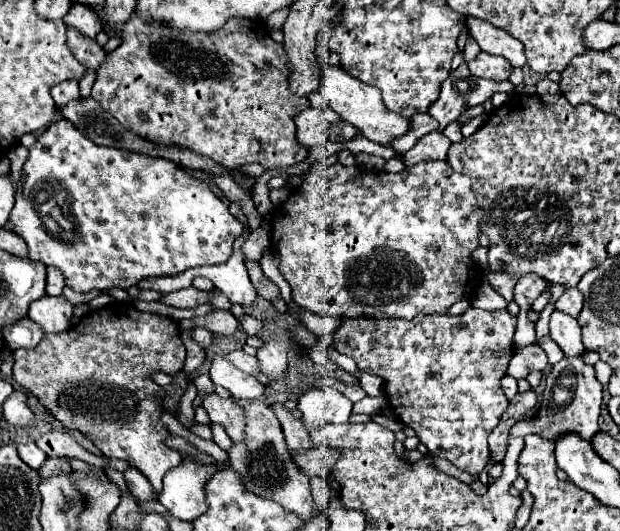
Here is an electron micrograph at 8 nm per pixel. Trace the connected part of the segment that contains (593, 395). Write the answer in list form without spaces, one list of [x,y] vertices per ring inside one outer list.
[[[580,356],[564,358],[556,366],[552,366],[552,372],[546,378],[546,388],[538,408],[538,416],[516,422],[510,429],[509,436],[514,438],[525,437],[526,434],[538,434],[542,438],[556,440],[556,436],[574,432],[582,440],[590,440],[590,436],[598,432],[600,404],[602,404],[602,384],[598,384],[594,376],[594,368],[586,366]]]

